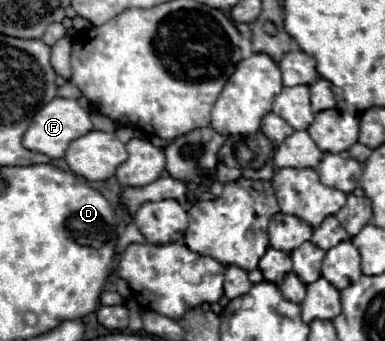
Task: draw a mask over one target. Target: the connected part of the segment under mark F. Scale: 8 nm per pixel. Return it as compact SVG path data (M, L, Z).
M53 98L49 104L45 104L31 120L25 136L23 136L23 146L27 150L33 150L33 152L41 152L53 160L57 158L63 158L65 156L65 150L69 146L71 140L87 134L93 130L93 124L91 124L91 118L89 118L89 112L85 108L81 108L77 104L77 100L67 100L67 98Z

